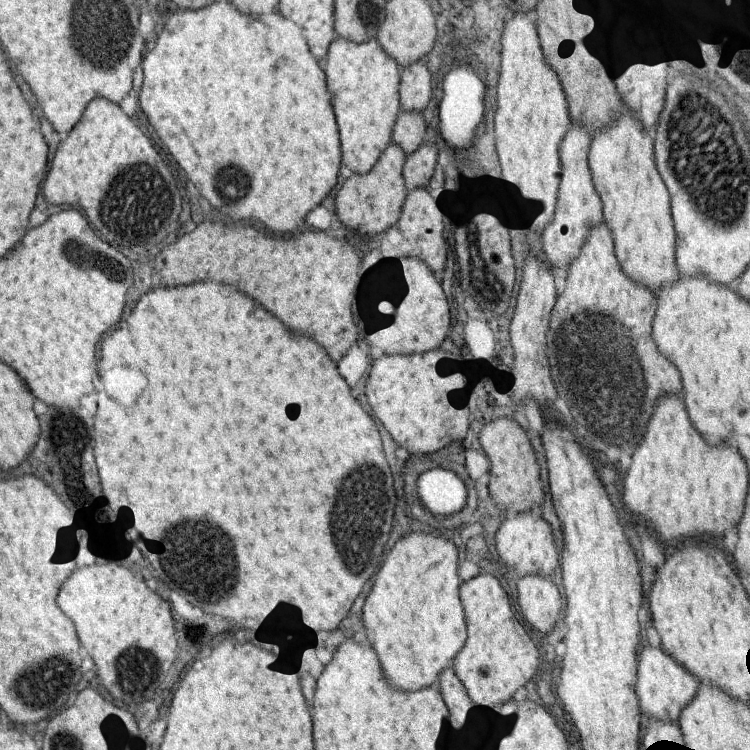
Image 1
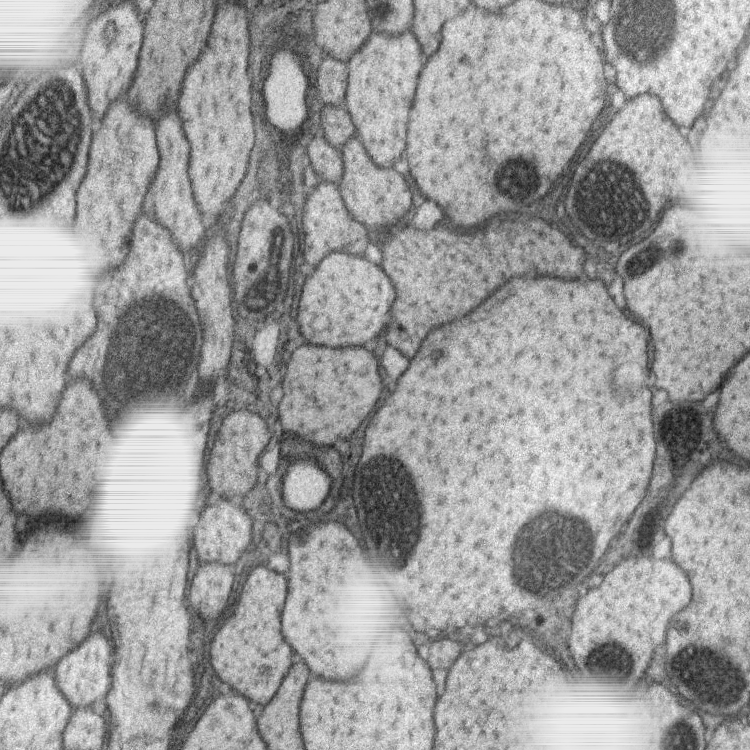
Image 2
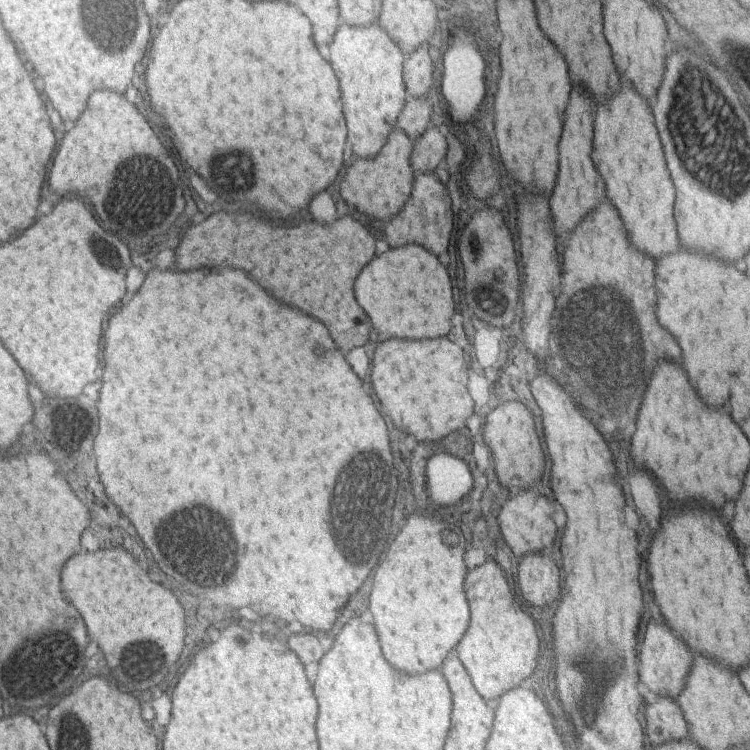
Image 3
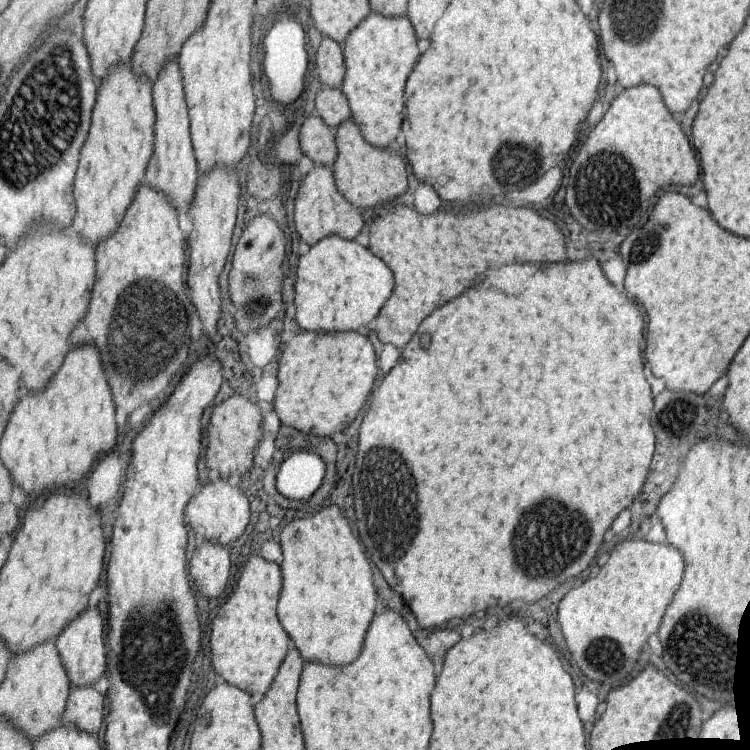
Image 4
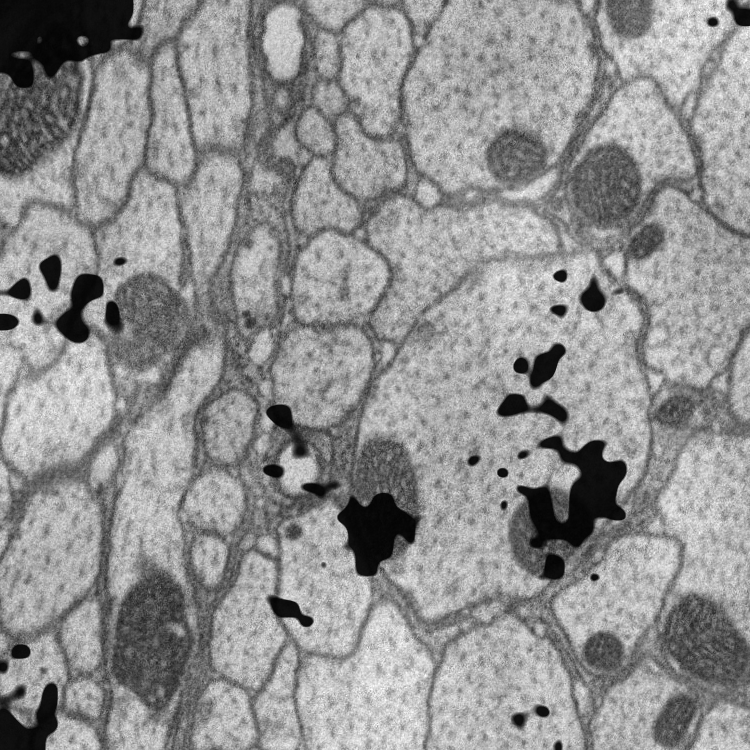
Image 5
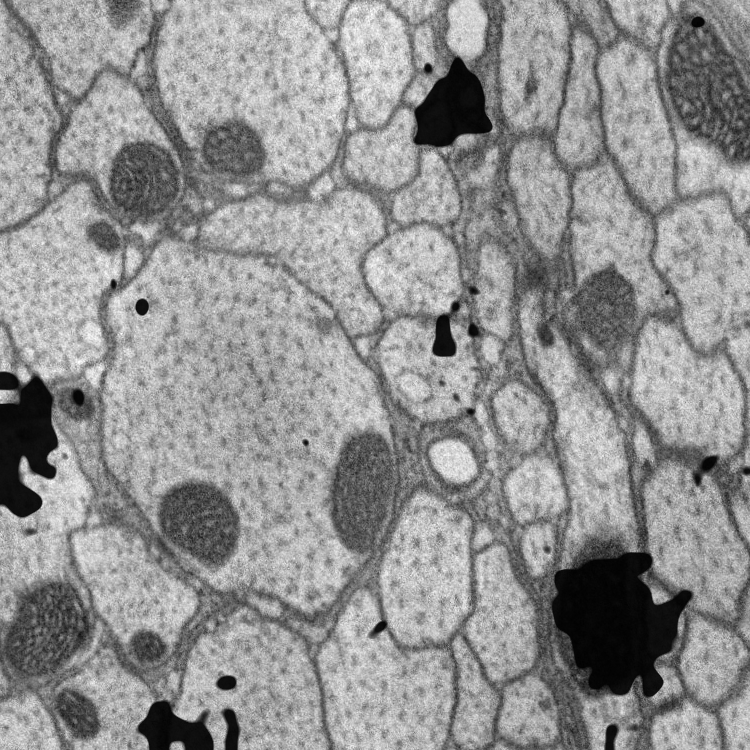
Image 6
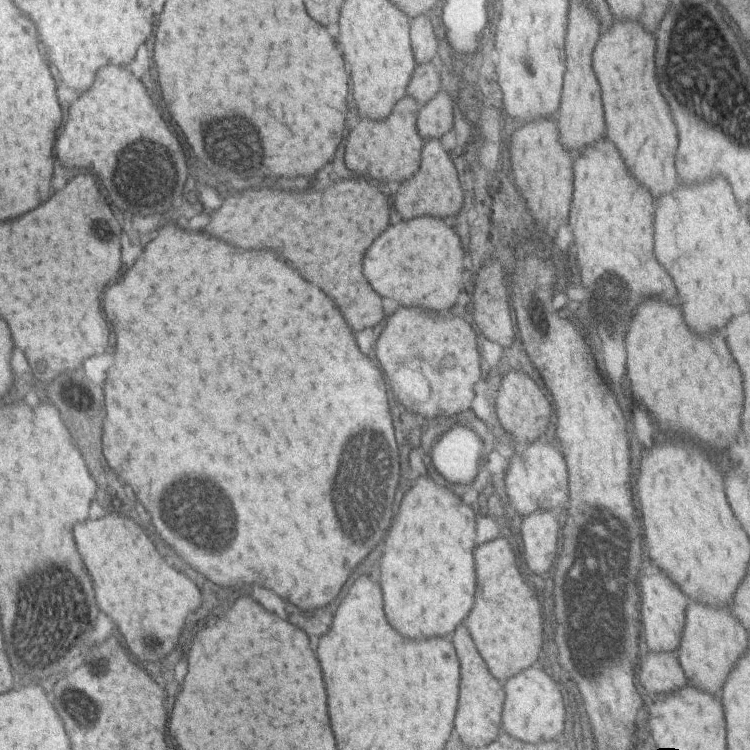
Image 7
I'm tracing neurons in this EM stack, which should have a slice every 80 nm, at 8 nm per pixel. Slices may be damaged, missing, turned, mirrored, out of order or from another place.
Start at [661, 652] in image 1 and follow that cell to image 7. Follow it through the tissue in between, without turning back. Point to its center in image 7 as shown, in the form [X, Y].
[664, 607]

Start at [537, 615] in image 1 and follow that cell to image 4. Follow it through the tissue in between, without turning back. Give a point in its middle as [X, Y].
[209, 567]

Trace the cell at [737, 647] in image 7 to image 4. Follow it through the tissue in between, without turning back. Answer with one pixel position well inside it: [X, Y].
[33, 696]

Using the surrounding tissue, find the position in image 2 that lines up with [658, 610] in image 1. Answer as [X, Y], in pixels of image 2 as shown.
[91, 610]

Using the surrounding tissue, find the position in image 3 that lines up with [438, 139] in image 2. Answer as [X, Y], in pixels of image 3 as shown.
[311, 139]

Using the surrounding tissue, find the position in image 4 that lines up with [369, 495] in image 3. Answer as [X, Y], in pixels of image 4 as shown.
[380, 495]

